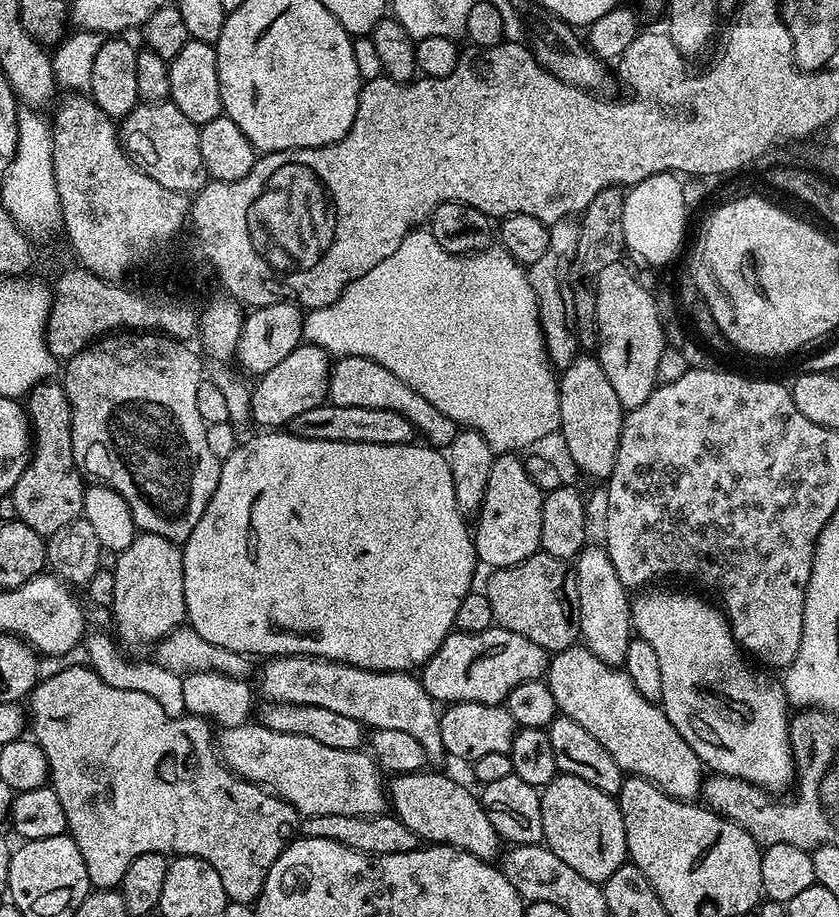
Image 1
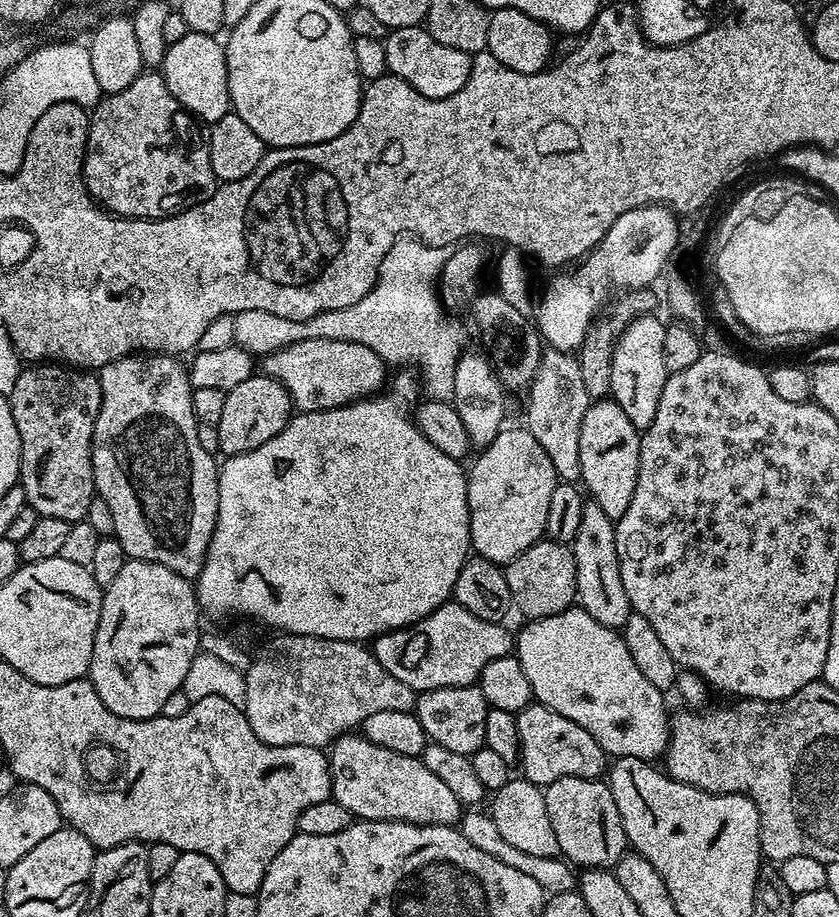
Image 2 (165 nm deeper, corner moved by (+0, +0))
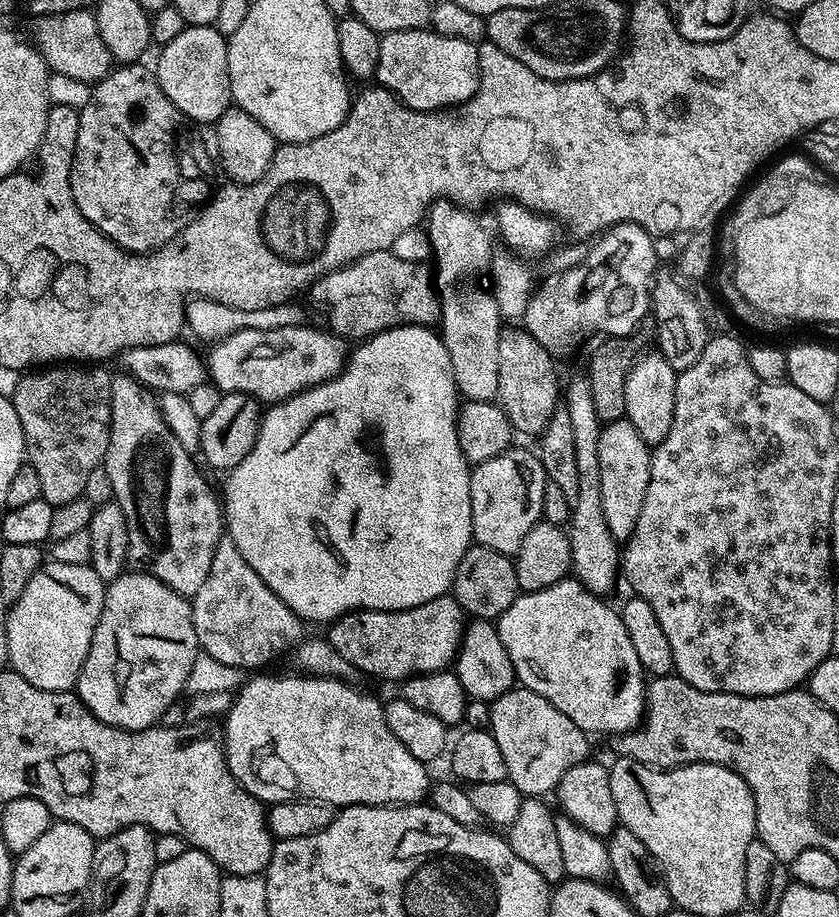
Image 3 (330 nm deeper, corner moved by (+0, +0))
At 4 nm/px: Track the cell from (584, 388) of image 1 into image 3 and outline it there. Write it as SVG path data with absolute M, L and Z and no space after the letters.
M615 420L603 425L598 441L598 461L606 523L617 542L626 542L634 534L634 526L638 526L638 514L642 514L642 502L646 502L646 486L650 486L652 465L650 446L642 442L642 434L634 430L629 420Z

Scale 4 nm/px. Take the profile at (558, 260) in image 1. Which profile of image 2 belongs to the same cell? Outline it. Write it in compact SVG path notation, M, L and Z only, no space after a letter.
M545 347L540 353L538 370L526 395L528 395L528 421L526 421L528 432L534 434L534 438L538 438L538 446L542 446L542 450L546 450L546 458L550 458L550 466L554 466L557 477L561 481L579 481L578 433L582 430L582 418L586 414L590 398L586 394L586 386L582 382L582 373L578 370L575 355L572 352Z

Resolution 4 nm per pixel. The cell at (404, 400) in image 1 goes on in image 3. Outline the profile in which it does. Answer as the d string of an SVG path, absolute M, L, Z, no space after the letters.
M301 322L294 326L282 326L278 330L238 330L224 340L217 340L206 352L206 372L211 383L215 384L221 393L237 392L254 396L265 405L271 406L332 380L348 363L349 341L343 336L335 336L323 327L307 328L306 324Z

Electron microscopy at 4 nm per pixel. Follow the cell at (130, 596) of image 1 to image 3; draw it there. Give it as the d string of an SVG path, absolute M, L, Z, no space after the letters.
M126 570L105 587L100 621L74 689L93 716L129 732L159 725L163 711L181 699L190 666L194 666L198 645L191 612L192 605L185 597L145 572Z

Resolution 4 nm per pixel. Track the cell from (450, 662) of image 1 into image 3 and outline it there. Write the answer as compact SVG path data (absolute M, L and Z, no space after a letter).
M445 594L430 602L422 602L422 606L397 612L348 612L327 625L326 639L357 673L366 672L380 680L403 682L410 676L445 671L456 659L465 627L464 609L455 596Z

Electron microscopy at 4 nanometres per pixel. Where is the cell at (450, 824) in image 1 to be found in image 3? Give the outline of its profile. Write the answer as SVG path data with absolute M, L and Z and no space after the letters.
M256 674L253 678L245 679L244 683L240 685L238 691L235 693L232 701L232 709L226 713L224 724L224 736L222 735L222 747L224 750L224 758L226 767L230 770L230 774L234 774L234 778L238 783L243 784L244 789L251 794L254 799L260 801L265 806L274 804L284 804L288 800L321 800L327 804L334 804L337 806L351 806L354 804L379 804L381 806L403 806L405 804L419 804L429 795L430 779L428 780L428 772L425 761L414 758L414 754L410 754L410 750L406 750L406 746L402 746L402 742L398 738L394 738L394 730L390 730L390 726L386 726L386 714L384 713L384 704L381 701L376 701L374 697L368 692L359 692L354 685L350 684L347 679L337 679L335 676L317 675L317 674L297 674L298 676L260 676L264 674Z

